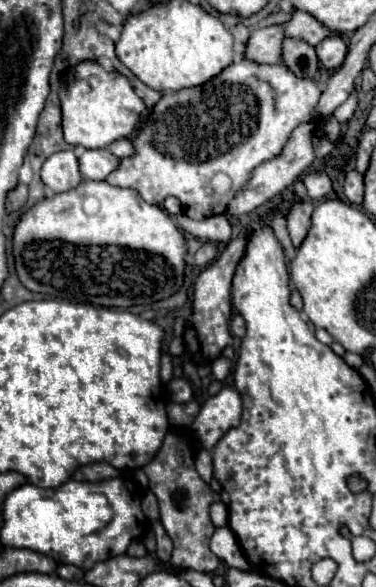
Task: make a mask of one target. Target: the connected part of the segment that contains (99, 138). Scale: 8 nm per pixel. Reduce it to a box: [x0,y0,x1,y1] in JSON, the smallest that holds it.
[58,62,144,148]

